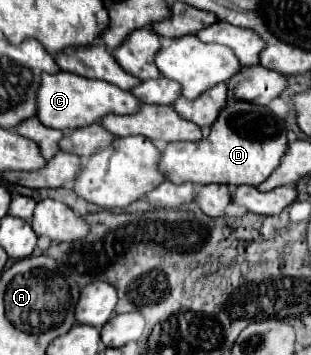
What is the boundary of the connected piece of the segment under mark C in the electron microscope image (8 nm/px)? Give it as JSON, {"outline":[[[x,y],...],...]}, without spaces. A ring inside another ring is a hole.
{"outline":[[[71,72],[43,74],[35,102],[37,102],[35,116],[39,118],[39,122],[55,130],[83,128],[87,124],[97,122],[105,114],[131,114],[137,112],[141,106],[141,102],[137,102],[135,96],[131,96],[131,92],[125,92],[103,80],[89,80]]]}

